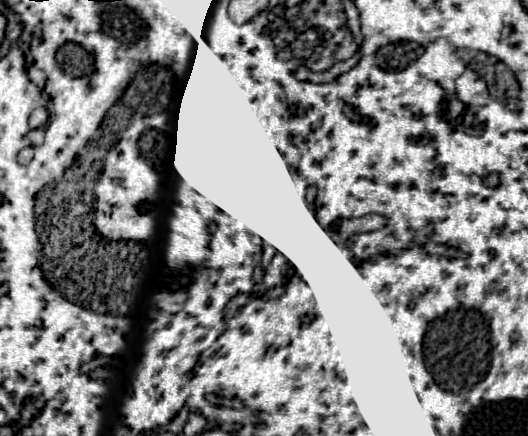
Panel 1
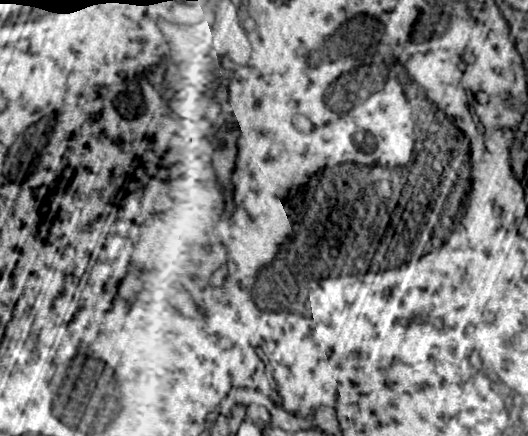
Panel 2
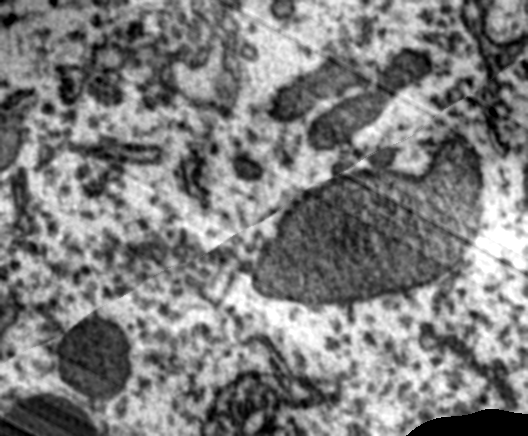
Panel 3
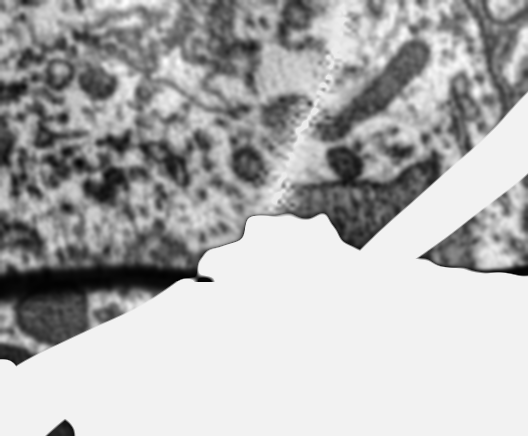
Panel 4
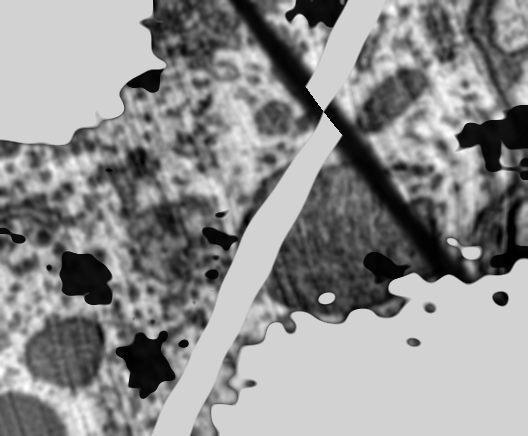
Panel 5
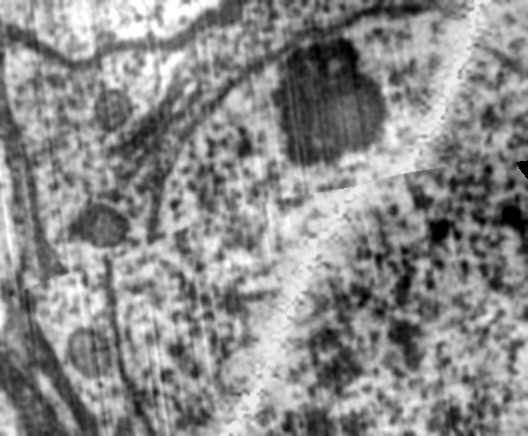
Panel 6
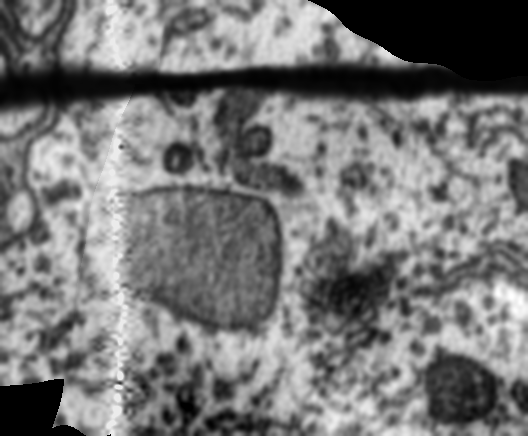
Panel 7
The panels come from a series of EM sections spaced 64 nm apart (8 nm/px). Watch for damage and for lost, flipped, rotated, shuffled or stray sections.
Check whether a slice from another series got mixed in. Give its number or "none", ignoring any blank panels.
6

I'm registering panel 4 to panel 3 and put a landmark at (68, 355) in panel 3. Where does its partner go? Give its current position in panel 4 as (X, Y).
(30, 310)

